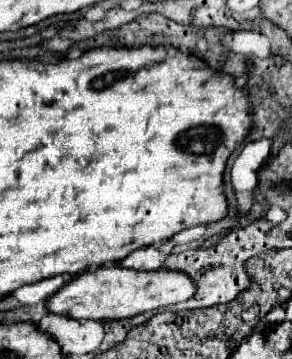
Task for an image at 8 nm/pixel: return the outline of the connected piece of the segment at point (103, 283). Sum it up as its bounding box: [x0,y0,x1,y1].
[47,266,197,320]

